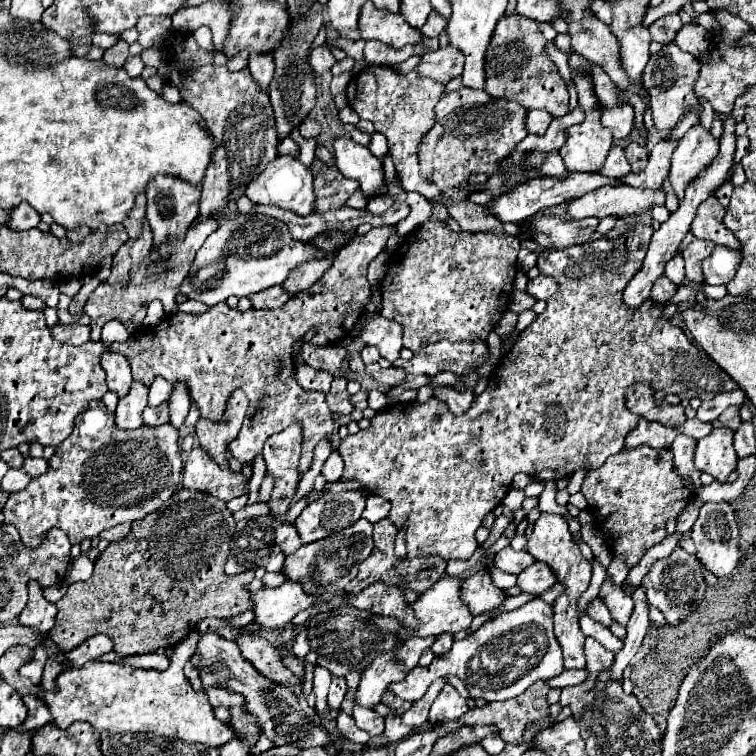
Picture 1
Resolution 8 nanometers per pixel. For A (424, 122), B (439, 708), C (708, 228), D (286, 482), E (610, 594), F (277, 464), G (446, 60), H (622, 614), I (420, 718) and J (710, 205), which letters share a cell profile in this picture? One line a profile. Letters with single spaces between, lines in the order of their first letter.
A
B
C J
D F
E H
G
I

